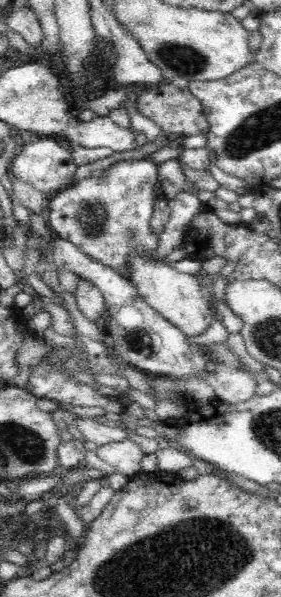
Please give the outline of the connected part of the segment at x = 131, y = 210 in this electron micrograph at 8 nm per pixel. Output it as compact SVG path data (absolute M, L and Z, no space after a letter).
M146 158L118 161L99 175L93 173L78 182L72 182L54 192L53 198L50 198L46 206L47 226L54 237L72 242L96 263L114 269L120 277L128 280L132 250L150 251L157 247L159 241L159 235L152 234L150 229L157 167Z

